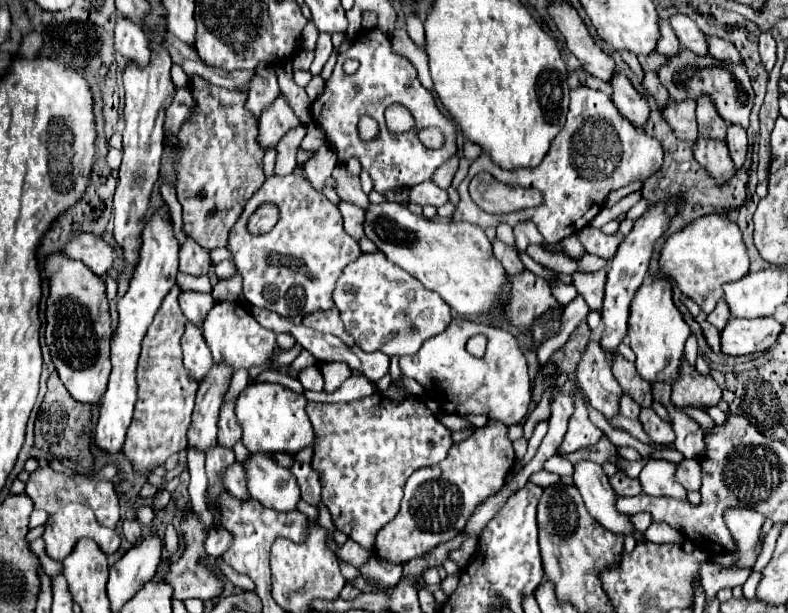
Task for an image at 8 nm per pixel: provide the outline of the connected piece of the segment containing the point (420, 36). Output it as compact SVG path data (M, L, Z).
M409 15L407 19L407 33L415 41L417 47L425 47L425 31L423 31L423 21L419 21L417 15Z

